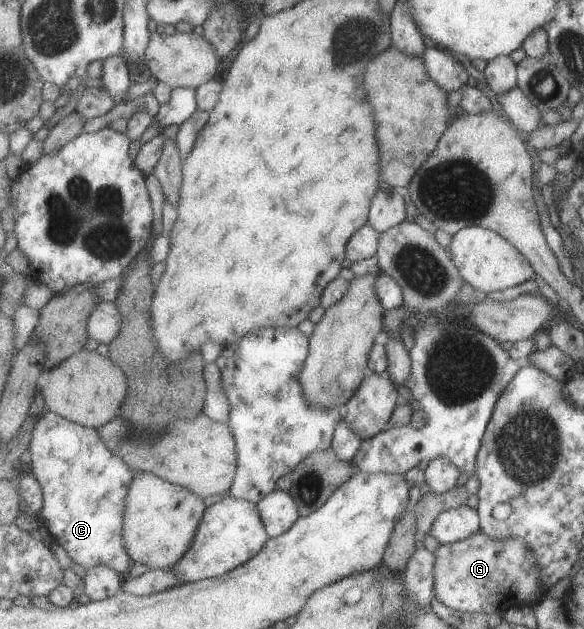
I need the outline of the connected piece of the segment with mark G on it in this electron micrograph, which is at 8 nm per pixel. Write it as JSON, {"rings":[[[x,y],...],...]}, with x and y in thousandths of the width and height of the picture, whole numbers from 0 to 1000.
{"rings":[[[822,843],[798,859],[753,866],[745,878],[743,941],[745,949],[767,967],[786,975],[846,975],[890,962],[918,962],[937,938],[925,928],[916,884],[890,857],[841,857]]]}

